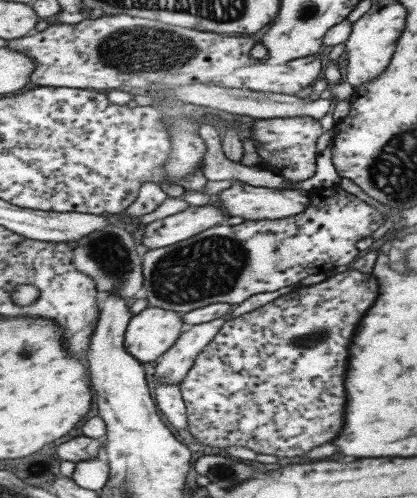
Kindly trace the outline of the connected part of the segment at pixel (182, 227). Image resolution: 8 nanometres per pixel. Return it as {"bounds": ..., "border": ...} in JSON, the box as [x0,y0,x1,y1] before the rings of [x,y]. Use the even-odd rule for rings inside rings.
{"bounds":[143,206,227,250],"border":[[[203,206],[203,208],[187,208],[183,212],[171,214],[161,220],[153,220],[143,230],[143,246],[149,250],[165,248],[175,242],[187,240],[207,228],[219,226],[227,220],[225,210],[217,206]]]}

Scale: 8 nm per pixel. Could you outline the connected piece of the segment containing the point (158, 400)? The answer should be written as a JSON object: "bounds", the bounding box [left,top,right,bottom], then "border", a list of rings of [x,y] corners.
{"bounds":[155,386,189,430],"border":[[[157,386],[155,388],[155,406],[177,430],[189,430],[187,408],[179,386]]]}

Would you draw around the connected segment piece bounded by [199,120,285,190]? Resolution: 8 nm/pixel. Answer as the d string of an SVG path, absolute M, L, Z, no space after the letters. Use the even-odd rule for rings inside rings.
M205 120L199 128L199 138L207 146L207 154L203 158L203 168L201 168L207 182L237 180L237 182L243 182L255 188L273 188L273 190L279 190L285 184L285 180L277 174L263 172L257 168L247 168L247 166L227 160L221 152L221 138L217 134L217 128L209 126Z

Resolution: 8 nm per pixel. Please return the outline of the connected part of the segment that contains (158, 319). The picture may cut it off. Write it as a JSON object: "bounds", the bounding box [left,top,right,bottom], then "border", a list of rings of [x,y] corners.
{"bounds":[123,308,183,364],"border":[[[145,308],[129,318],[129,326],[123,334],[123,348],[141,364],[155,362],[163,356],[175,340],[181,336],[183,316],[171,310]]]}

